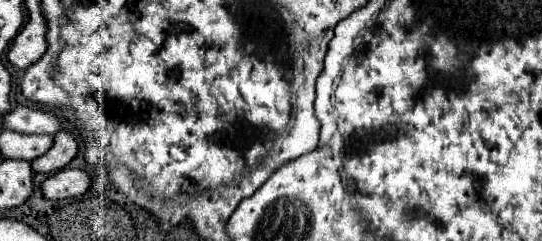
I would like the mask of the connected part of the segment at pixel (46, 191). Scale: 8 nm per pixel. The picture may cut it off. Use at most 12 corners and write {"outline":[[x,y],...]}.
{"outline":[[59,170],[41,184],[47,200],[81,196],[91,186],[85,170]]}

